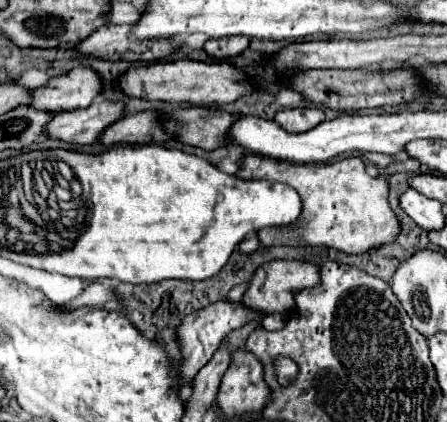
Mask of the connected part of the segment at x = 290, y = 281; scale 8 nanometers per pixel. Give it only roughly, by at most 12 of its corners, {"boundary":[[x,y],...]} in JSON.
{"boundary":[[270,261],[252,275],[242,305],[262,315],[294,311],[318,283],[306,261]]}

